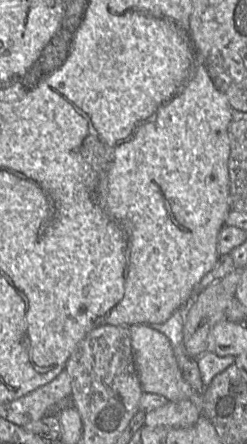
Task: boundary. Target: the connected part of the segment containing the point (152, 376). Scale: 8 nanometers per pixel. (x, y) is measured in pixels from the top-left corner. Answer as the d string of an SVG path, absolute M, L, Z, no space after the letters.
M134 324L129 328L134 364L142 391L161 395L168 401L189 400L203 414L203 393L195 391L184 379L167 337L144 324Z

